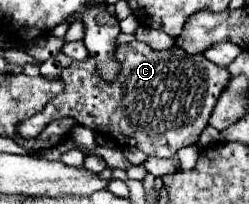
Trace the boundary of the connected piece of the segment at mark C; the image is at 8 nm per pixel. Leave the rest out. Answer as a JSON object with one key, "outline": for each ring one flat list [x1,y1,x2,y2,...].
{"outline":[[132,41,132,43,120,45,116,57,118,57,118,61,122,61,122,71,120,71,118,79,112,83,106,83,100,79,92,57,88,57,86,61,72,61,70,67,64,67,62,81,66,83,66,87,58,97,54,97,48,103,48,115,46,115,46,107,44,107,34,117,20,121,16,125,18,135,22,135,24,139,38,137,38,133,42,133,46,123,54,121,54,113,60,113,62,117,72,115,80,125,84,125,88,129,110,135,112,141,120,147,136,147,140,151,144,151,146,155,154,155,154,157,174,157,180,147,194,145,198,141,200,133,204,131,204,127,208,125,210,113,212,113,220,93,226,89,226,85,230,81,228,69,212,65,200,53,190,55,178,47,172,47,166,51,154,51,142,41]]}

